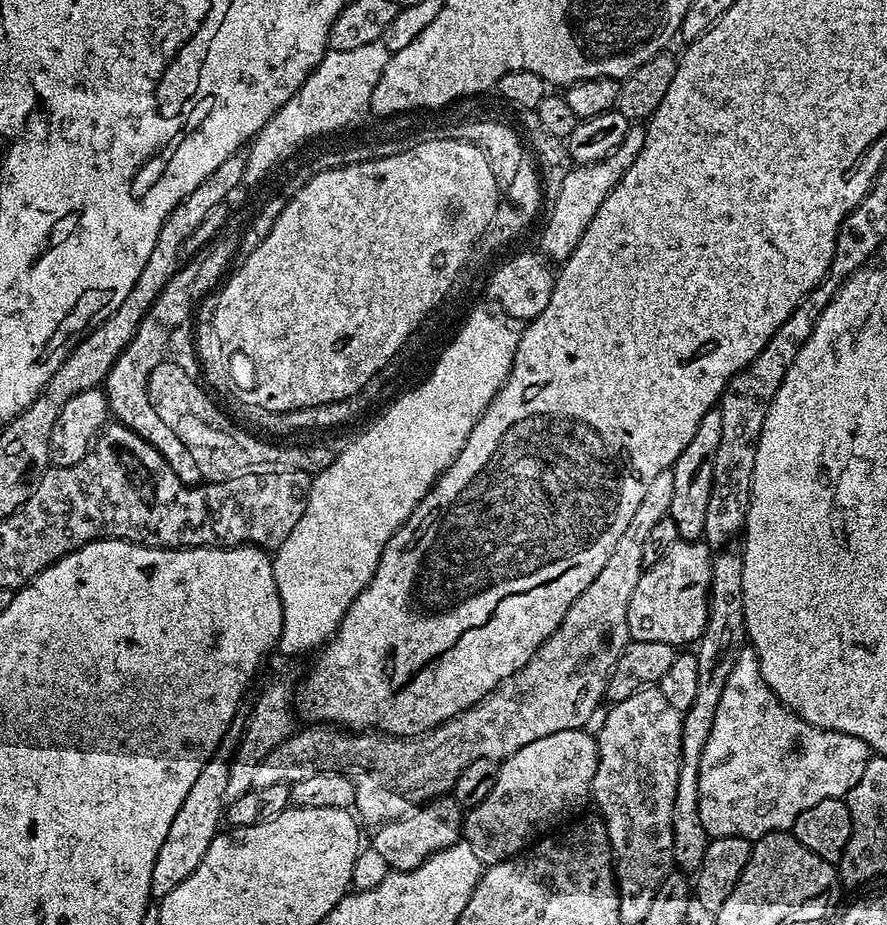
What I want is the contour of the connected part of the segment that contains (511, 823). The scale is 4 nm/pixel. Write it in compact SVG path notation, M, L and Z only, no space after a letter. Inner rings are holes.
M583 727L558 730L558 734L550 734L546 738L538 738L538 742L530 742L530 746L522 746L522 750L499 765L494 790L490 790L487 798L466 816L466 842L481 865L500 864L521 855L537 837L551 829L548 828L551 824L558 823L583 796L591 793L600 751L596 749L595 735L586 731Z

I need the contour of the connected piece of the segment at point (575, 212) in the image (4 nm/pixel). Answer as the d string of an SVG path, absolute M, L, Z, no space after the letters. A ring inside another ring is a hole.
M636 122L628 127L626 138L622 138L622 142L618 142L618 146L614 146L614 150L606 158L594 164L573 166L563 179L561 193L558 194L557 200L547 213L548 225L545 226L544 237L540 240L541 246L544 247L543 255L549 261L563 262L568 259L568 255L578 246L586 226L590 226L594 214L598 214L598 206L602 206L602 202L606 202L606 198L612 193L612 188L618 186L618 182L622 182L626 170L630 170L634 158L638 158L638 154L642 154L642 146L645 142L646 127L643 123Z

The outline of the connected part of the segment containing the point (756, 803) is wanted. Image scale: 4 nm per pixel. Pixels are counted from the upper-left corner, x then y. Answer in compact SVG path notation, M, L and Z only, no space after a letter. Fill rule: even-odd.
M737 652L698 770L698 810L709 837L741 836L755 842L767 832L791 829L784 812L784 720L792 716L768 696L768 688L744 680L744 655Z

